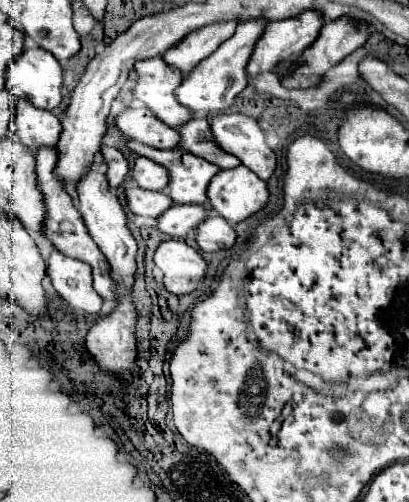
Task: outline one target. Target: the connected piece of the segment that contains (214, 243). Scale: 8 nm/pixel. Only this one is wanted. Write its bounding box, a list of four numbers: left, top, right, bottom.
[196,214,236,252]

